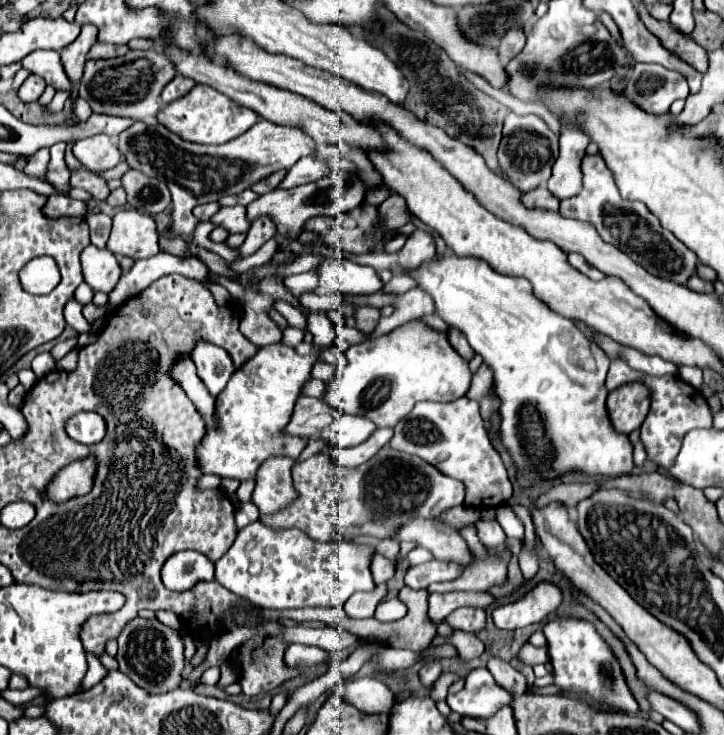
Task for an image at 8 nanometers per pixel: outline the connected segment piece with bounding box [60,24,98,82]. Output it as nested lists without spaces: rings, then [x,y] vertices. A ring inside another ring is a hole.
[[[84,24],[82,32],[74,40],[74,44],[70,44],[70,48],[66,48],[66,52],[60,52],[66,74],[70,76],[72,82],[78,82],[82,78],[86,54],[96,44],[96,38],[98,38],[98,28],[94,24]]]

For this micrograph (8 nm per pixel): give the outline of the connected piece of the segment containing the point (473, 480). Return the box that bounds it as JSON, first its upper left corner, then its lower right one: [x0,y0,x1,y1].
[388,396,512,510]

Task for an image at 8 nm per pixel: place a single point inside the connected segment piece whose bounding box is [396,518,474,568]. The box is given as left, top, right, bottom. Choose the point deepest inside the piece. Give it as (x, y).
(446, 544)

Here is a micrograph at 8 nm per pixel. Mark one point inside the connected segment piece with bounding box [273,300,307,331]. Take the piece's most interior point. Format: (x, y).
(294, 317)

